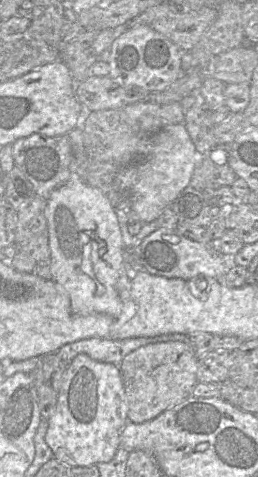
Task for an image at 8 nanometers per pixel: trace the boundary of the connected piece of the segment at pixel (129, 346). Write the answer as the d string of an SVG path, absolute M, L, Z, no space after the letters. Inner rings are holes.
M178 333L123 340L88 338L66 344L56 351L56 354L68 365L78 354L84 353L95 361L111 363L119 368L124 357L141 346L167 341L181 341L187 344L187 338L188 335Z

